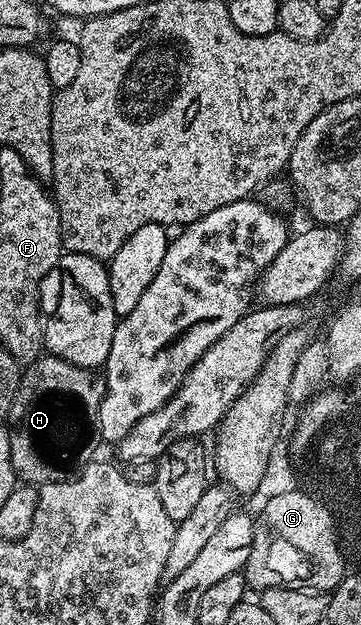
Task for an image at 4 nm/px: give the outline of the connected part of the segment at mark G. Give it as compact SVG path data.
M296 490L271 498L259 509L253 526L251 554L243 569L245 583L254 593L272 588L303 588L317 584L314 591L329 594L329 584L340 576L341 566L334 548L333 531L324 509L313 504L312 495Z

